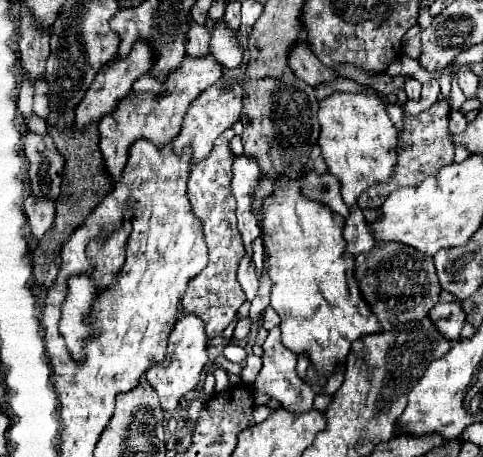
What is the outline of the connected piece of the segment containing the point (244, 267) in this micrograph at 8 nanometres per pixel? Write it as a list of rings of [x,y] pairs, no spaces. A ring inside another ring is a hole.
[[[244,253],[244,257],[240,259],[238,281],[242,285],[242,291],[246,293],[246,299],[252,301],[252,297],[256,295],[256,289],[258,289],[258,277],[256,277],[256,265],[254,265],[250,253]]]

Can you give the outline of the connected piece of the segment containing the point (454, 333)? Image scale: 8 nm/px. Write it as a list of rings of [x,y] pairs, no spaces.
[[[460,301],[438,303],[438,305],[434,305],[434,309],[430,309],[430,319],[434,321],[434,325],[438,325],[440,333],[446,333],[446,337],[450,337],[450,341],[456,341],[466,323],[466,313],[464,313]]]

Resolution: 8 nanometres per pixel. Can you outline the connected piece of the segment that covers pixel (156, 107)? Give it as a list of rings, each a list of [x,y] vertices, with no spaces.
[[[186,55],[182,65],[166,77],[160,93],[130,91],[116,105],[116,109],[112,113],[104,115],[100,119],[100,149],[102,149],[102,155],[106,159],[106,169],[112,175],[112,179],[116,181],[126,165],[126,155],[130,149],[128,145],[132,145],[136,139],[142,139],[142,137],[152,141],[152,143],[158,143],[158,145],[170,143],[180,133],[180,125],[182,125],[182,119],[184,119],[188,105],[206,87],[214,85],[220,77],[222,77],[222,65],[218,61],[214,61],[212,55],[206,55],[200,59]]]

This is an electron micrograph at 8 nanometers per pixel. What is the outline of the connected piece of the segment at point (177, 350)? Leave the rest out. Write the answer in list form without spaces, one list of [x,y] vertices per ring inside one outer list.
[[[180,311],[176,315],[176,323],[168,335],[168,349],[166,349],[164,361],[152,363],[150,369],[146,371],[146,379],[150,381],[154,391],[158,393],[166,415],[174,415],[178,401],[198,385],[200,373],[202,373],[204,365],[208,363],[206,349],[208,349],[208,337],[204,333],[204,321],[200,321],[194,313]]]

